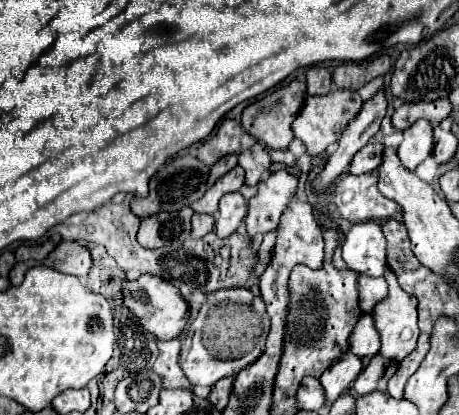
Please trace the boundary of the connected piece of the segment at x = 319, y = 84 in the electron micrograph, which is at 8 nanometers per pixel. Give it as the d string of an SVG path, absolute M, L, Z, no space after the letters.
M310 67L306 73L308 95L328 95L332 87L332 75L326 67Z

